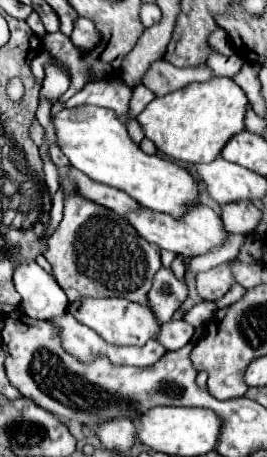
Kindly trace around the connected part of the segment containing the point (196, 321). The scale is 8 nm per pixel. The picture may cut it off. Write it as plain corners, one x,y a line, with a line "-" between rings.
202,301
185,313
184,319
197,328
211,320
216,310
217,307
212,301

